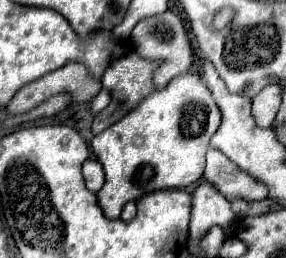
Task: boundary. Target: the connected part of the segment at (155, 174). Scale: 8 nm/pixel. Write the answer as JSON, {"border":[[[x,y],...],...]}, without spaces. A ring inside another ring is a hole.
{"border":[[[186,73],[176,79],[172,79],[166,87],[158,89],[152,97],[146,97],[138,109],[128,113],[122,121],[114,123],[104,131],[104,137],[94,137],[94,153],[100,159],[106,183],[98,191],[98,203],[108,219],[118,219],[122,207],[128,201],[136,201],[142,195],[158,189],[186,189],[188,185],[196,183],[204,175],[206,167],[206,151],[210,137],[220,127],[222,115],[218,105],[212,99],[210,89],[204,85],[202,77],[198,73]]]}

